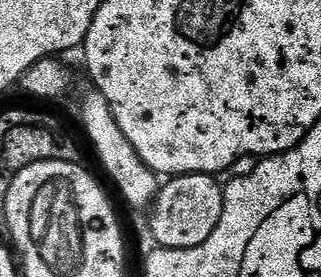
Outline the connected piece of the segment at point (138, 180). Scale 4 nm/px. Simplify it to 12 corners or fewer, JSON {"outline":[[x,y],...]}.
{"outline":[[105,97],[79,107],[88,141],[129,206],[150,208],[160,176],[137,157]]}

